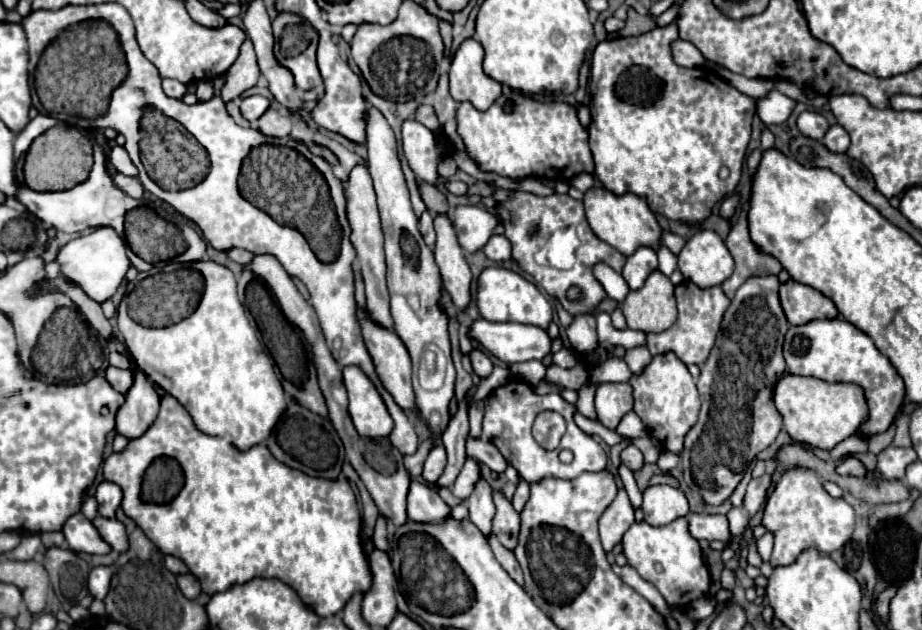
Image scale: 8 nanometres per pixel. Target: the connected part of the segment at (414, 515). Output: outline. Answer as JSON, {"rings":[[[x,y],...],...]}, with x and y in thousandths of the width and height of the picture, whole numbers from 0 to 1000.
{"rings":[[[447,763],[443,779],[443,824],[451,830],[477,830],[488,821],[488,805],[471,773]]]}

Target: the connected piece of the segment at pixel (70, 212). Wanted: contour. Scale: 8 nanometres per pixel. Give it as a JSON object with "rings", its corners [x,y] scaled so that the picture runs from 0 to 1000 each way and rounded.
{"rings":[[[102,230],[100,243],[104,243],[104,256],[100,259],[100,275],[95,278],[95,287],[91,287],[91,294],[82,294],[82,300],[74,300],[74,306],[35,306],[35,300],[29,297],[25,289],[21,289],[22,295],[17,316],[28,325],[28,332],[33,338],[37,338],[41,348],[54,354],[56,360],[72,367],[72,370],[80,370],[80,367],[91,367],[98,360],[121,360],[126,363],[126,370],[130,376],[134,376],[134,352],[139,335],[157,327],[154,317],[143,316],[139,310],[134,310],[130,300],[124,297],[119,278],[115,275],[115,246],[113,240]]]}

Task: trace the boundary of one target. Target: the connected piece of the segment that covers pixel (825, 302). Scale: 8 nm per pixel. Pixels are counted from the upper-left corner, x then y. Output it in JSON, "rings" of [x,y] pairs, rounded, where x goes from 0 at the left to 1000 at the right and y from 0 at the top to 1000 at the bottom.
{"rings":[[[861,443],[848,449],[846,481],[857,516],[872,516],[883,506],[909,503],[907,484],[896,468]]]}

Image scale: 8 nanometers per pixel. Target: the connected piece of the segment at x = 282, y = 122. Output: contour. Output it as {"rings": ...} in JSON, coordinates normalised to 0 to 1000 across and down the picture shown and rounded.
{"rings":[[[293,170],[280,189],[280,208],[286,211],[286,214],[291,214],[291,217],[310,217],[317,208],[317,192],[315,192],[312,179]]]}

